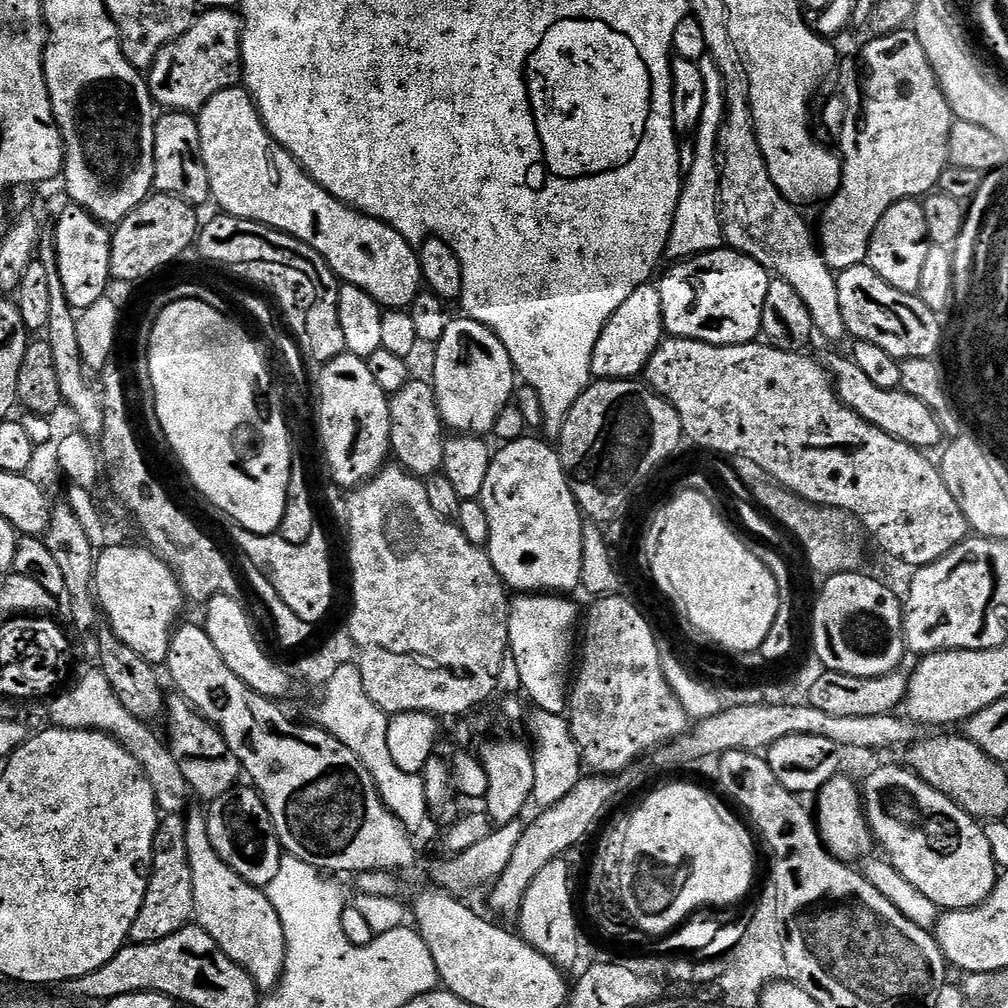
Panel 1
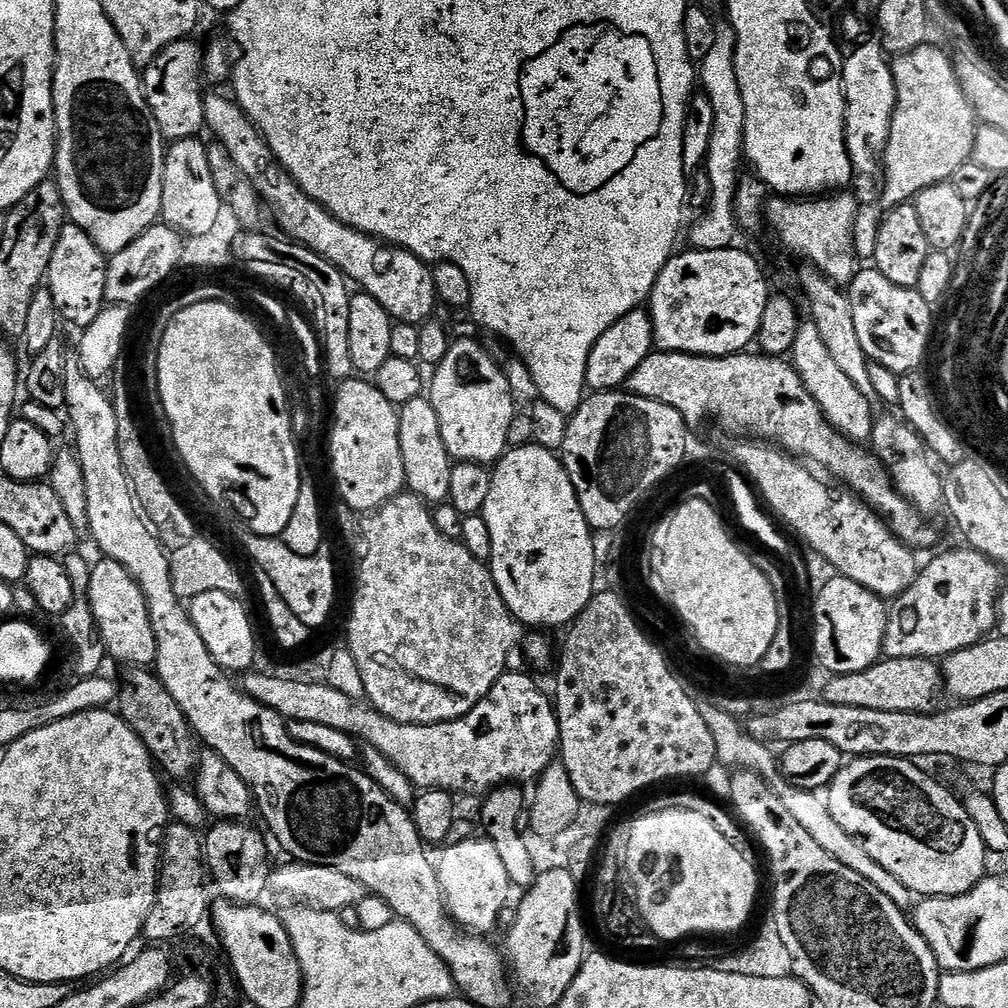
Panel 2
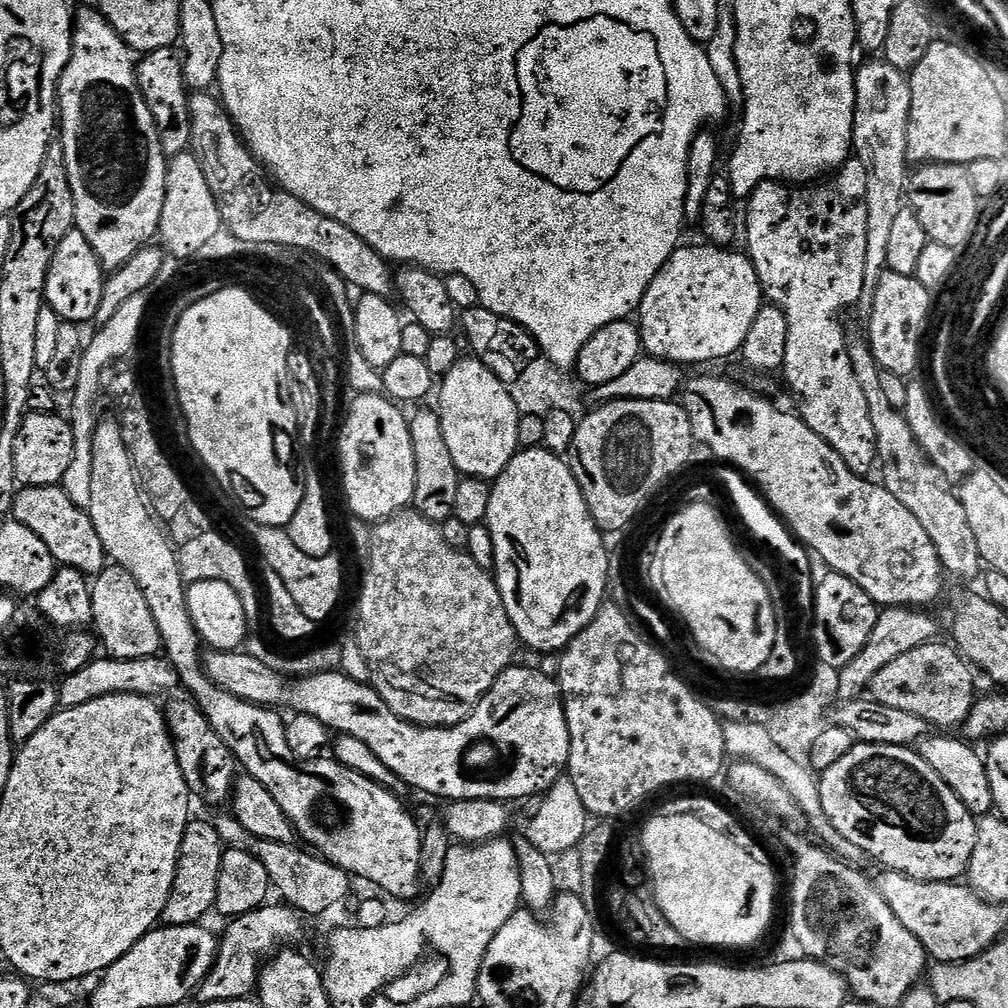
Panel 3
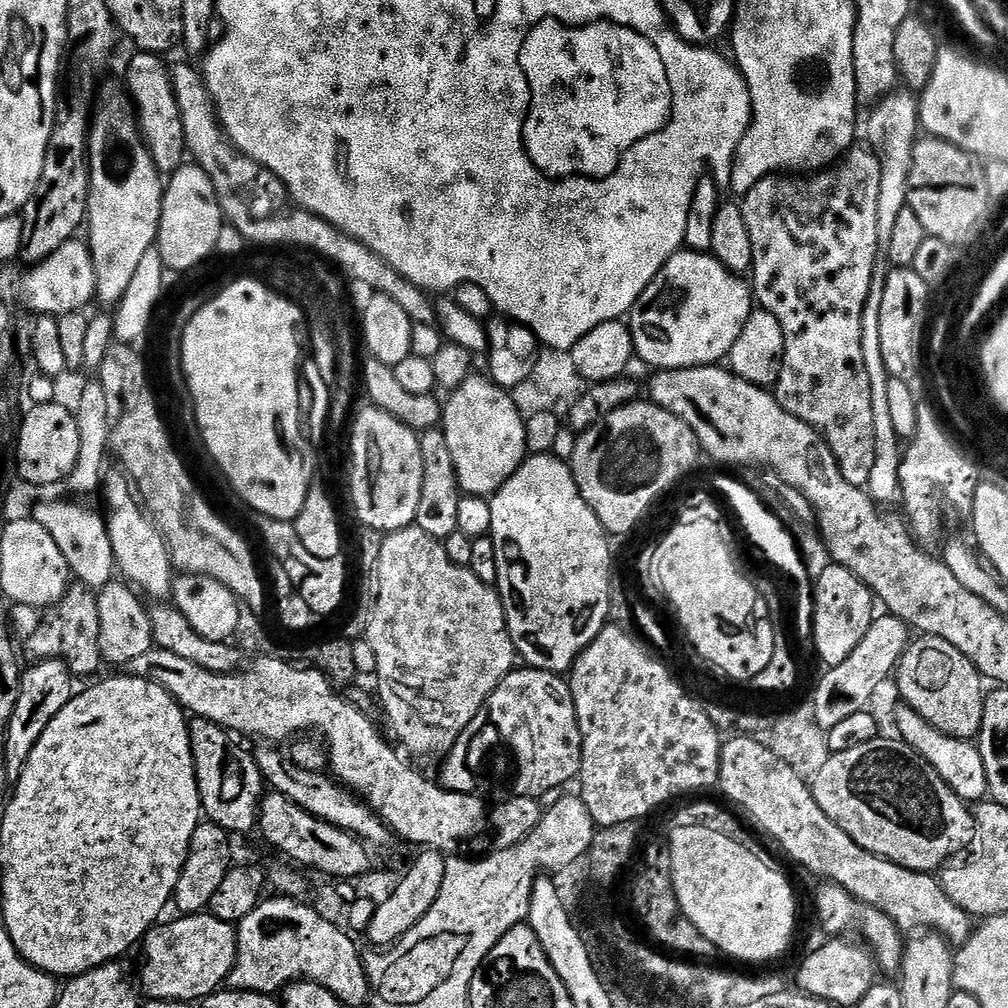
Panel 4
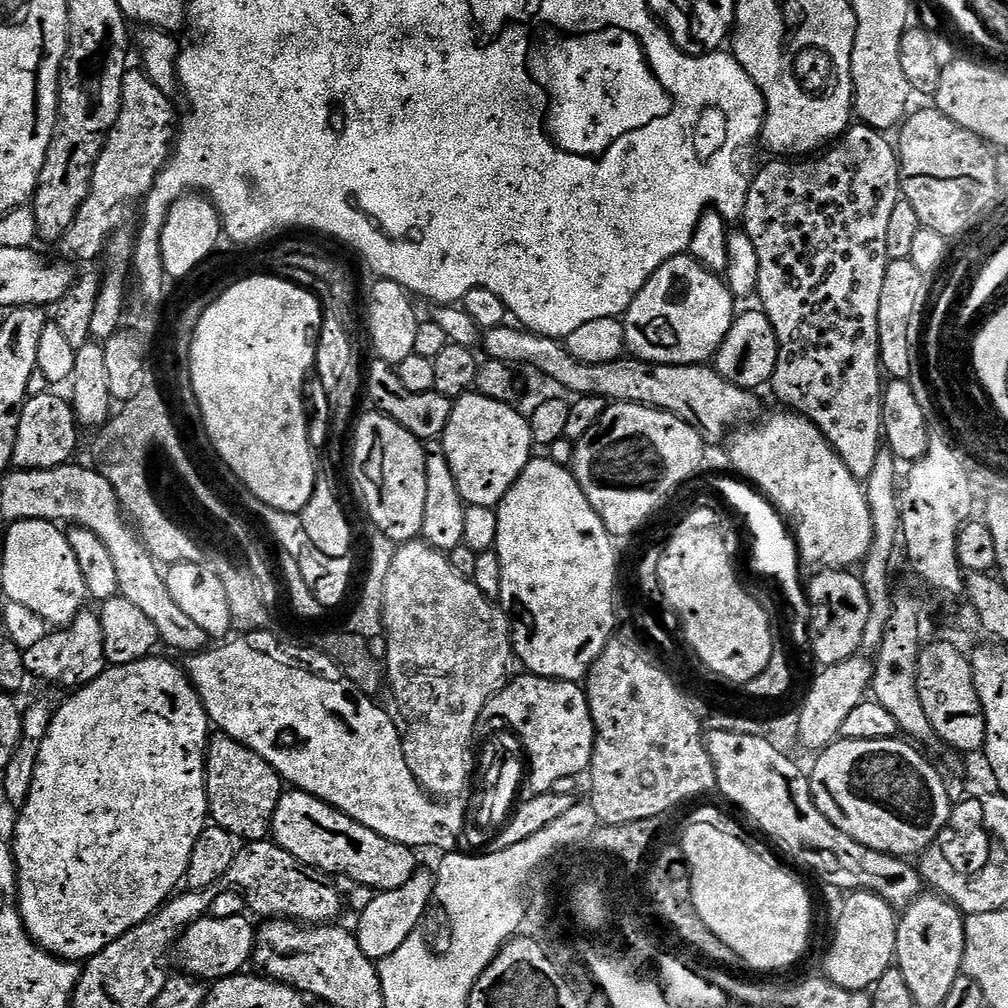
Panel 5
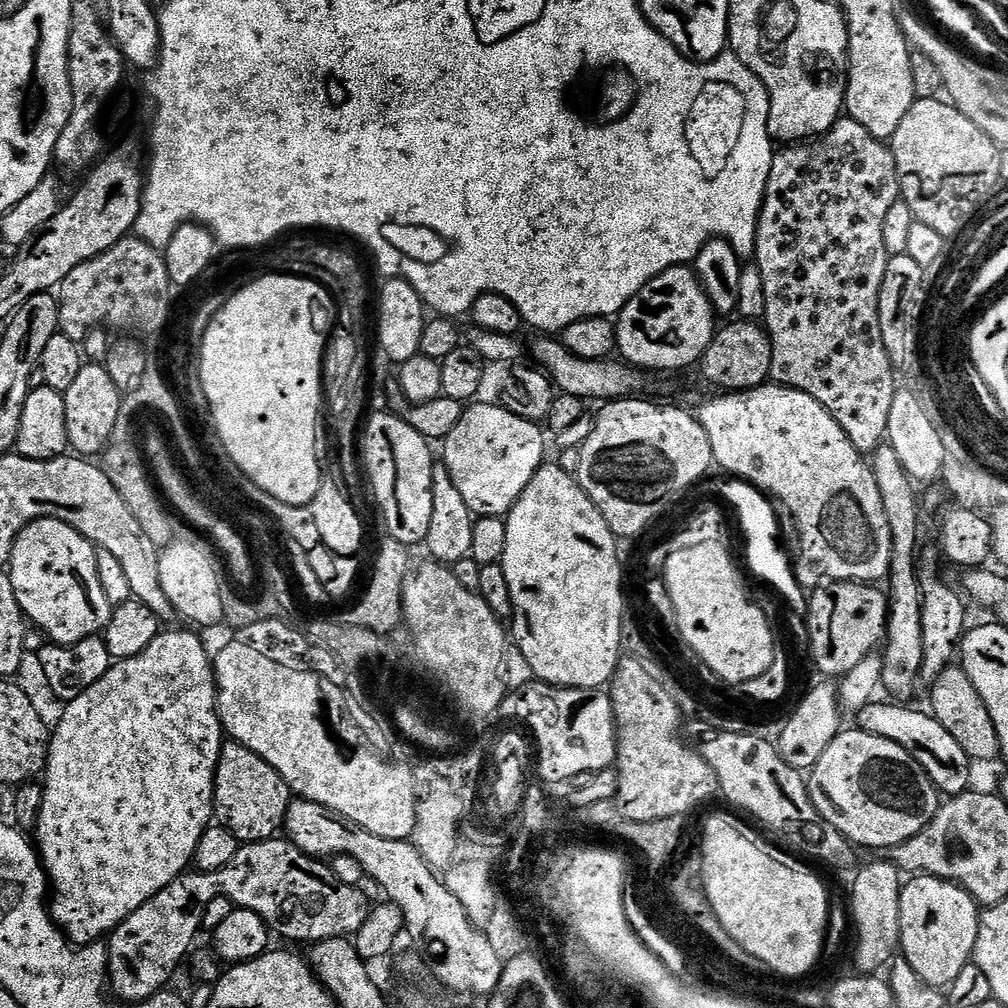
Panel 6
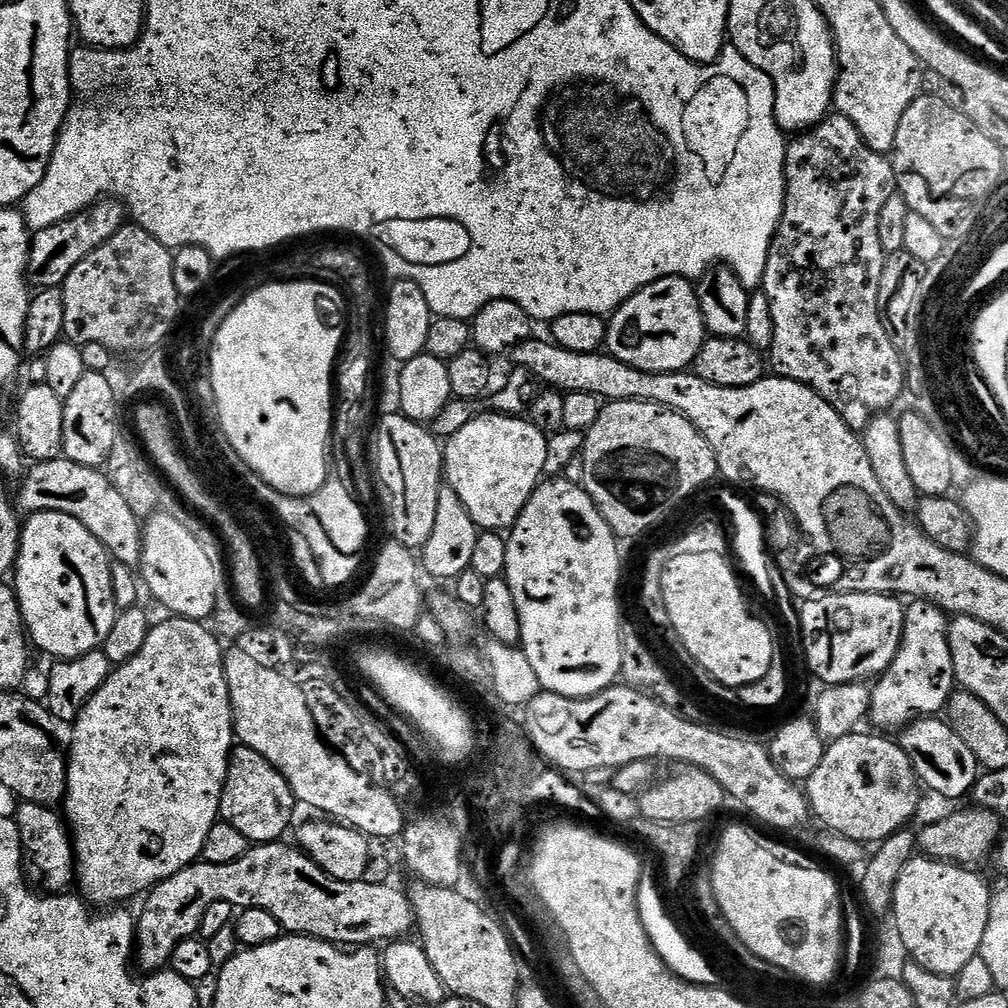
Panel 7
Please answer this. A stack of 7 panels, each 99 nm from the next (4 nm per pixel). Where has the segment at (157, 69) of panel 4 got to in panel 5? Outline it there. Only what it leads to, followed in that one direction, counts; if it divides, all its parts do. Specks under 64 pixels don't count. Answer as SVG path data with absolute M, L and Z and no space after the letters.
M129 67L122 78L122 106L118 122L108 131L102 154L98 154L90 194L78 206L74 222L59 240L59 255L69 261L96 260L105 255L109 240L117 235L120 223L139 209L156 184L158 174L168 165L178 135L178 116L172 109L173 97L162 94L158 86L139 67Z

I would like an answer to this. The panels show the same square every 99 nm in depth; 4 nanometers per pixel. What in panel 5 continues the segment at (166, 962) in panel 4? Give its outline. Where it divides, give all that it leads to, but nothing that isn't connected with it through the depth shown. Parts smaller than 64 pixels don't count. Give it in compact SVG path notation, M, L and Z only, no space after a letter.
M211 914L196 920L180 933L174 949L180 955L180 964L189 977L205 982L225 980L245 971L249 967L256 941L256 928L241 914L234 918L218 918Z

